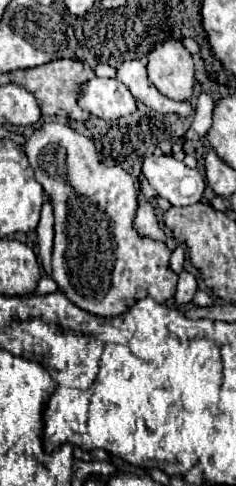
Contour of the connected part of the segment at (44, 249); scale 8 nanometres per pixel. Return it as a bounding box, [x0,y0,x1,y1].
[37,197,53,275]

